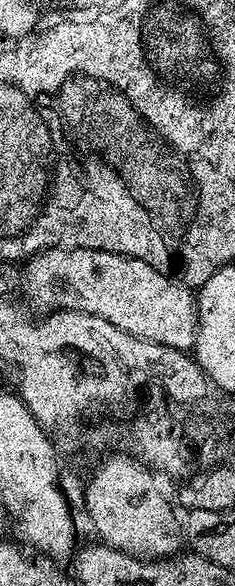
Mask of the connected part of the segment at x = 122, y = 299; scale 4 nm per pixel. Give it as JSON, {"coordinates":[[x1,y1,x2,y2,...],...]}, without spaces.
{"coordinates":[[49,248,27,259,22,270,22,294,29,298,40,312,82,310,114,324,124,334,133,334,175,350,191,351,196,344,196,294,191,285,175,277,150,268,137,258,111,254,101,250]]}

